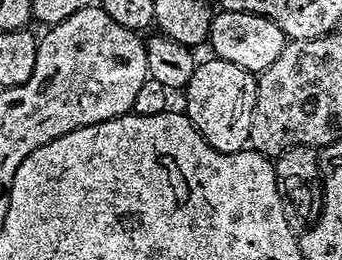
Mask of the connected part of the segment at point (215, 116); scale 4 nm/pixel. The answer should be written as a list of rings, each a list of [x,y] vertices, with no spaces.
[[[218,57],[210,58],[204,63],[202,60],[196,66],[193,77],[185,88],[185,113],[210,147],[228,155],[248,146],[259,81],[250,71]]]

